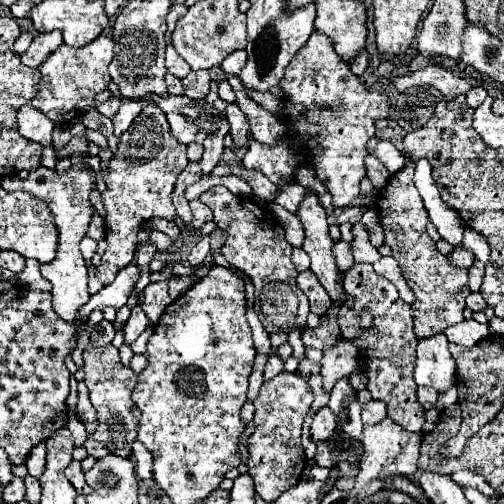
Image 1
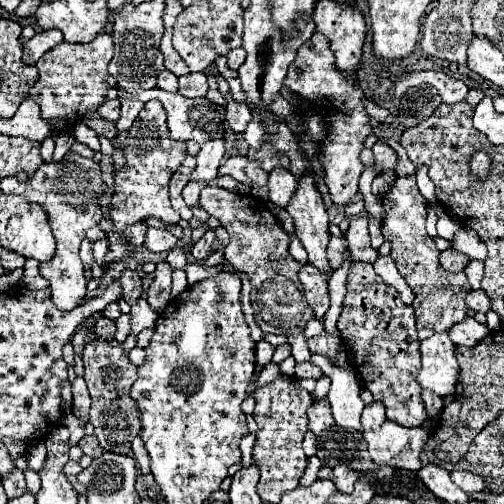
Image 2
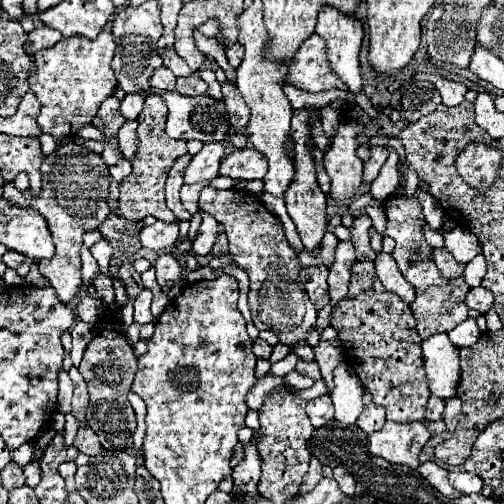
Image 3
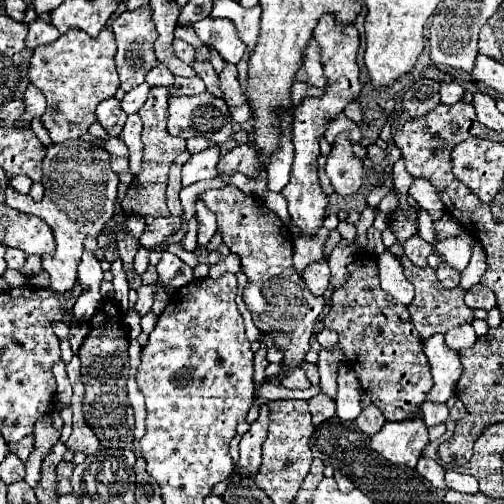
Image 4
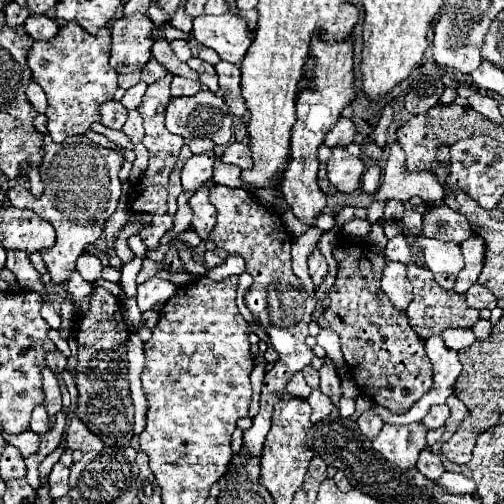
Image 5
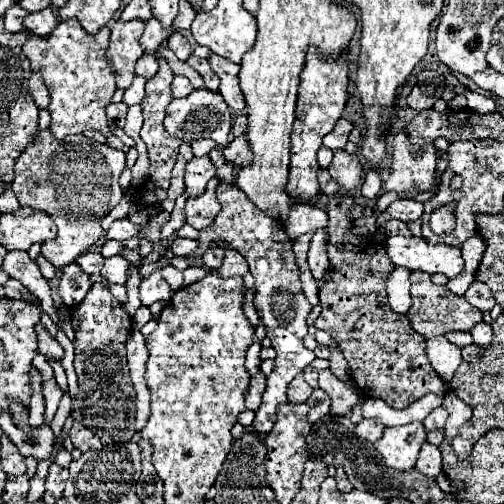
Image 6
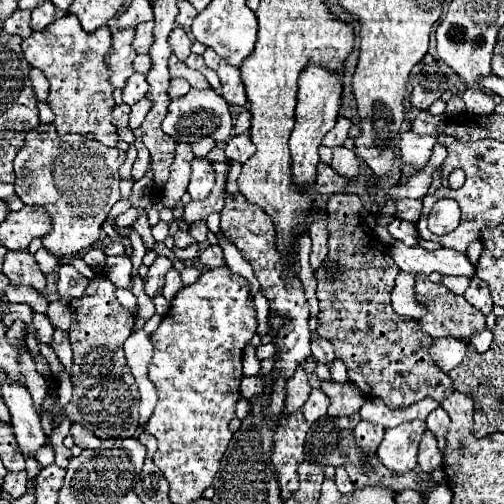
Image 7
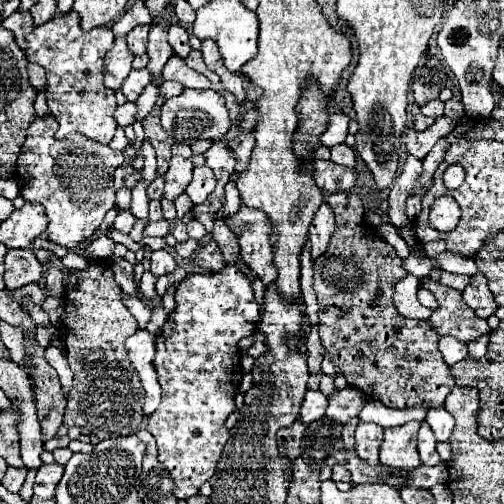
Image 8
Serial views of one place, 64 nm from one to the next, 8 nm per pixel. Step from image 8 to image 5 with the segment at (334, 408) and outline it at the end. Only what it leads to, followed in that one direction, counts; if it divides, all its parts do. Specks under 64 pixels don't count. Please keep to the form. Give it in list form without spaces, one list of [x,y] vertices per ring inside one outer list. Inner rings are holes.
[[[324,356],[324,364],[320,368],[320,390],[332,398],[332,402],[338,406],[340,396],[342,396],[342,386],[340,386],[340,376],[336,374],[336,364]]]

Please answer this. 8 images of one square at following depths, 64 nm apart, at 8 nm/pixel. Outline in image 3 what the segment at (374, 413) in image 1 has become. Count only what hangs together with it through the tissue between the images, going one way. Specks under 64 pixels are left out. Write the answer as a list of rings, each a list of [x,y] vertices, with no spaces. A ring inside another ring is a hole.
[[[368,404],[368,406],[362,410],[360,418],[358,418],[358,426],[360,426],[366,434],[380,430],[380,428],[384,426],[384,422],[386,422],[386,418],[384,418],[384,408],[380,408],[378,404]]]

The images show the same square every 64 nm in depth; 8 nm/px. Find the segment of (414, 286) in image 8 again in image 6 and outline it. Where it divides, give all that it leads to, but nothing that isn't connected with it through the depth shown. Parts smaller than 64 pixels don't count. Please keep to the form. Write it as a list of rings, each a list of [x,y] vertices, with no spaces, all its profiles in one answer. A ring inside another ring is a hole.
[[[396,268],[386,278],[388,302],[394,312],[406,314],[410,308],[410,270]]]

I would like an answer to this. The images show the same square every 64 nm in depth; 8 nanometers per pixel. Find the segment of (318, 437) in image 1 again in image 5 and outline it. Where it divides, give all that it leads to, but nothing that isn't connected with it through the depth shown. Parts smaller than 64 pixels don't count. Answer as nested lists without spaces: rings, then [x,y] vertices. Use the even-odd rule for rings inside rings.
[[[312,390],[312,394],[308,396],[308,404],[312,406],[312,422],[318,422],[318,420],[330,416],[330,412],[334,410],[332,400],[326,394],[322,394],[320,390]]]

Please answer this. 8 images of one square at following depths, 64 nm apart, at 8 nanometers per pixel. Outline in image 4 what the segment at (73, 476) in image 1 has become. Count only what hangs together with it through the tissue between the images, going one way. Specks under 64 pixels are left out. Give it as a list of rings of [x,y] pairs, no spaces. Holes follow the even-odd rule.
[[[60,462],[56,466],[56,474],[58,474],[58,494],[70,494],[72,486],[70,486],[70,476],[74,470],[74,462]]]

